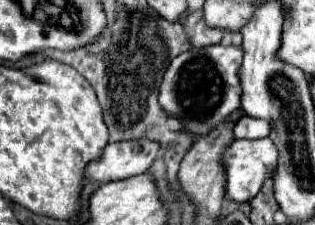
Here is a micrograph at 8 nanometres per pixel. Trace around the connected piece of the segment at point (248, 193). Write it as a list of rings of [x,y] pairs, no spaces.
[[[253,139],[253,141],[233,141],[223,151],[223,169],[225,169],[225,199],[235,203],[245,203],[253,199],[265,177],[271,177],[277,161],[277,149],[271,139]]]

